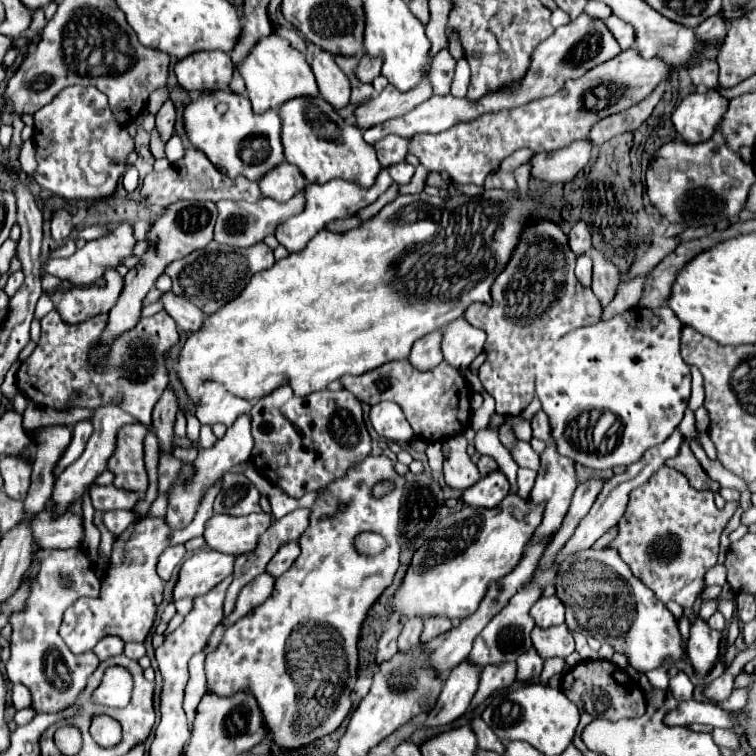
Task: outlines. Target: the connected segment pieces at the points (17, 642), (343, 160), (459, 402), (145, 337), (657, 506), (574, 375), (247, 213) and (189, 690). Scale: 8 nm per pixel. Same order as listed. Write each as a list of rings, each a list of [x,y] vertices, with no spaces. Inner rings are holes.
[[[41,549],[35,555],[35,565],[29,571],[31,575],[31,595],[27,599],[25,611],[11,617],[11,657],[7,661],[7,677],[11,683],[23,683],[31,691],[31,707],[37,713],[57,713],[65,707],[71,707],[79,693],[85,689],[89,675],[97,669],[99,659],[95,653],[73,655],[69,647],[59,637],[59,625],[63,613],[79,597],[99,595],[99,579],[95,575],[93,563],[83,551],[55,551]],[[67,575],[71,587],[61,587],[59,579]]]
[[[295,97],[279,107],[281,143],[285,159],[299,167],[307,185],[327,183],[335,177],[355,179],[363,187],[371,187],[379,173],[379,161],[373,145],[363,141],[359,127],[347,123],[323,97]]]
[[[407,361],[385,363],[383,367],[377,367],[375,371],[367,371],[359,377],[343,375],[341,385],[349,393],[353,393],[361,403],[367,403],[371,407],[381,401],[397,403],[403,409],[407,421],[411,423],[415,435],[425,441],[437,441],[441,437],[451,437],[461,433],[471,413],[469,385],[459,375],[459,371],[445,361],[427,373],[415,371]]]
[[[55,309],[47,313],[41,319],[41,337],[35,351],[21,363],[17,371],[17,387],[35,405],[55,411],[71,407],[97,409],[117,403],[139,423],[149,427],[153,405],[169,383],[165,359],[171,347],[175,347],[179,341],[177,325],[171,315],[167,315],[167,311],[141,317],[131,331],[125,331],[115,339],[107,357],[103,359],[103,365],[91,365],[89,353],[99,345],[107,321],[109,317],[103,313],[71,325],[65,323]]]
[[[663,465],[647,483],[631,491],[627,511],[619,521],[619,533],[607,547],[615,549],[629,565],[633,575],[641,579],[663,603],[675,601],[681,607],[691,607],[703,587],[705,571],[717,563],[719,537],[725,531],[735,509],[737,503],[727,503],[725,509],[717,509],[711,491],[695,491],[679,471]]]
[[[633,307],[609,321],[567,333],[553,345],[549,353],[539,359],[535,375],[537,397],[541,399],[543,411],[551,419],[553,439],[561,455],[567,455],[575,463],[591,469],[611,469],[615,465],[627,467],[635,463],[647,449],[663,443],[677,429],[691,395],[689,365],[679,353],[681,329],[681,321],[669,307]],[[603,411],[611,411],[615,421],[601,439],[595,439],[593,427]]]
[[[297,191],[287,203],[279,203],[271,197],[261,197],[255,203],[247,201],[217,201],[219,217],[215,225],[215,241],[221,245],[231,247],[251,247],[255,243],[261,243],[267,235],[275,233],[275,227],[291,219],[293,215],[299,215],[305,209],[305,191]]]
[[[205,651],[197,653],[191,657],[189,661],[189,683],[185,687],[185,703],[183,703],[183,709],[187,713],[187,721],[189,721],[189,727],[195,719],[195,707],[197,703],[201,701],[203,693],[207,691],[207,683],[205,683],[205,673],[203,673],[203,661],[205,661]]]

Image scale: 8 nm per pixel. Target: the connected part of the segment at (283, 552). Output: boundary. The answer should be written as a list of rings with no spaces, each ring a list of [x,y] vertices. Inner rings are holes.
[[[291,541],[291,543],[285,543],[279,547],[279,551],[273,555],[271,563],[267,565],[267,571],[275,577],[279,577],[281,573],[285,573],[293,563],[295,559],[301,555],[301,549],[299,549],[299,543],[297,541]]]

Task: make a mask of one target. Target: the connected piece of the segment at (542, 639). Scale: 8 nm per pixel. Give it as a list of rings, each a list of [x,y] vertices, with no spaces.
[[[565,623],[555,625],[555,627],[547,627],[547,629],[535,627],[531,631],[531,639],[533,639],[533,647],[539,651],[539,655],[543,659],[567,657],[575,649],[573,635]]]

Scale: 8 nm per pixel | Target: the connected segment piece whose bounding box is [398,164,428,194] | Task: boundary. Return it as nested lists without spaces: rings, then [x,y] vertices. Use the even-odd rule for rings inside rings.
[[[419,164],[415,167],[415,174],[407,185],[398,185],[400,194],[416,194],[423,191],[428,170]]]

